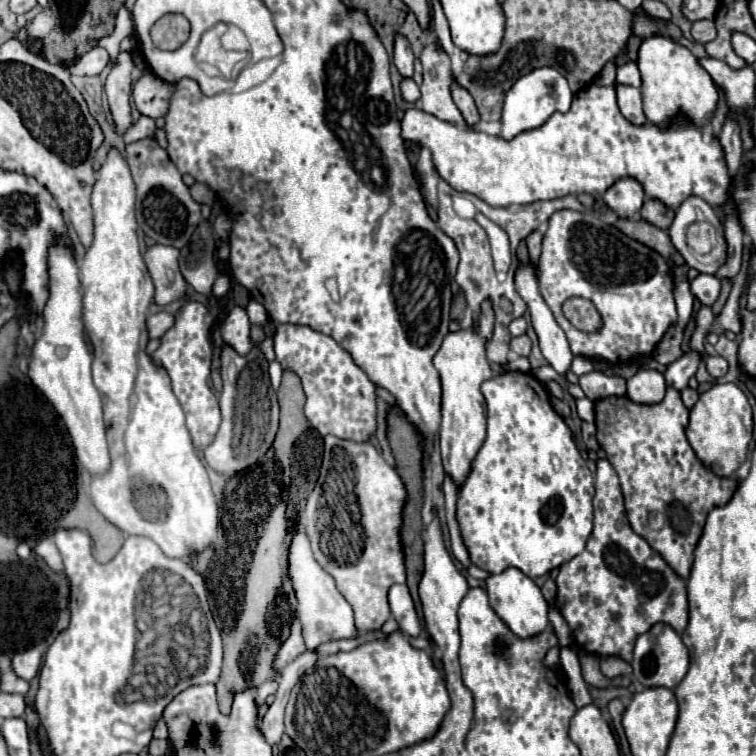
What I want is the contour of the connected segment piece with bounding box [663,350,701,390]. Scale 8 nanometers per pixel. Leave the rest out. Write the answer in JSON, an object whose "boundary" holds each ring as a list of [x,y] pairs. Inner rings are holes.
{"boundary":[[[691,350],[691,352],[683,354],[677,362],[673,362],[673,364],[667,366],[667,370],[663,374],[665,380],[667,380],[667,384],[673,386],[673,388],[677,388],[677,390],[683,390],[687,386],[689,378],[697,372],[699,362],[701,362],[701,354],[699,352]]]}

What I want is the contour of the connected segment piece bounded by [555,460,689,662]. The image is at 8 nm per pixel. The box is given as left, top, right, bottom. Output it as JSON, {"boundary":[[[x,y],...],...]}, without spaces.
{"boundary":[[[607,460],[597,462],[593,506],[593,532],[585,550],[565,562],[555,578],[555,604],[569,622],[579,648],[631,662],[637,636],[645,634],[653,624],[669,624],[677,634],[685,630],[689,620],[687,582],[629,526],[619,478]]]}

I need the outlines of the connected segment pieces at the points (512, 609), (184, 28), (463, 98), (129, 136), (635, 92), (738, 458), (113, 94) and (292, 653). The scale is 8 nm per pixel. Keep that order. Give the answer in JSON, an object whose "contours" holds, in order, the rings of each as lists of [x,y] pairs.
{"contours":[[[[505,568],[505,572],[501,574],[491,574],[485,580],[485,590],[489,596],[491,608],[519,638],[535,636],[549,626],[547,602],[541,594],[541,588],[529,576],[525,576],[523,572],[517,572],[517,568]]],[[[165,14],[151,28],[151,38],[161,50],[177,50],[189,38],[189,20],[183,14]]],[[[455,80],[451,82],[451,96],[453,96],[455,106],[461,110],[463,118],[467,120],[467,124],[469,124],[469,126],[477,124],[477,122],[479,122],[479,114],[477,114],[475,102],[473,102],[473,98],[469,96],[469,92],[465,92],[465,88],[461,88]]],[[[141,116],[141,118],[133,124],[133,128],[127,130],[127,134],[125,134],[123,138],[125,138],[127,144],[137,142],[137,140],[143,140],[143,138],[151,138],[151,136],[155,134],[155,128],[157,128],[157,126],[155,126],[155,120],[147,118],[147,116]]],[[[617,84],[615,92],[617,92],[617,102],[619,102],[621,114],[633,124],[643,124],[645,122],[645,112],[641,108],[639,88],[629,88],[625,84]]],[[[713,384],[707,392],[701,394],[697,404],[691,408],[685,432],[689,444],[693,446],[703,466],[715,476],[729,478],[739,468],[739,464],[745,462],[747,448],[753,438],[751,406],[747,402],[747,396],[737,384]]],[[[119,52],[115,64],[111,66],[111,72],[105,80],[105,92],[109,96],[109,106],[115,118],[117,132],[125,132],[131,126],[131,72],[135,64],[131,58],[131,52]]],[[[297,618],[291,620],[291,634],[289,638],[281,644],[275,660],[273,660],[273,670],[281,672],[289,662],[293,662],[301,652],[305,652],[305,640],[303,640],[303,628]]]]}

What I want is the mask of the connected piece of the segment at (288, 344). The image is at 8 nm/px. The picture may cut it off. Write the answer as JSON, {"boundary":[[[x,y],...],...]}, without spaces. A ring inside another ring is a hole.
{"boundary":[[[281,324],[275,332],[275,354],[283,368],[293,370],[301,382],[307,396],[305,402],[305,416],[313,424],[319,434],[333,434],[343,440],[365,442],[371,434],[375,434],[375,384],[367,378],[367,374],[353,362],[349,352],[345,352],[331,336],[311,330],[309,326],[295,326],[295,324]]]}

